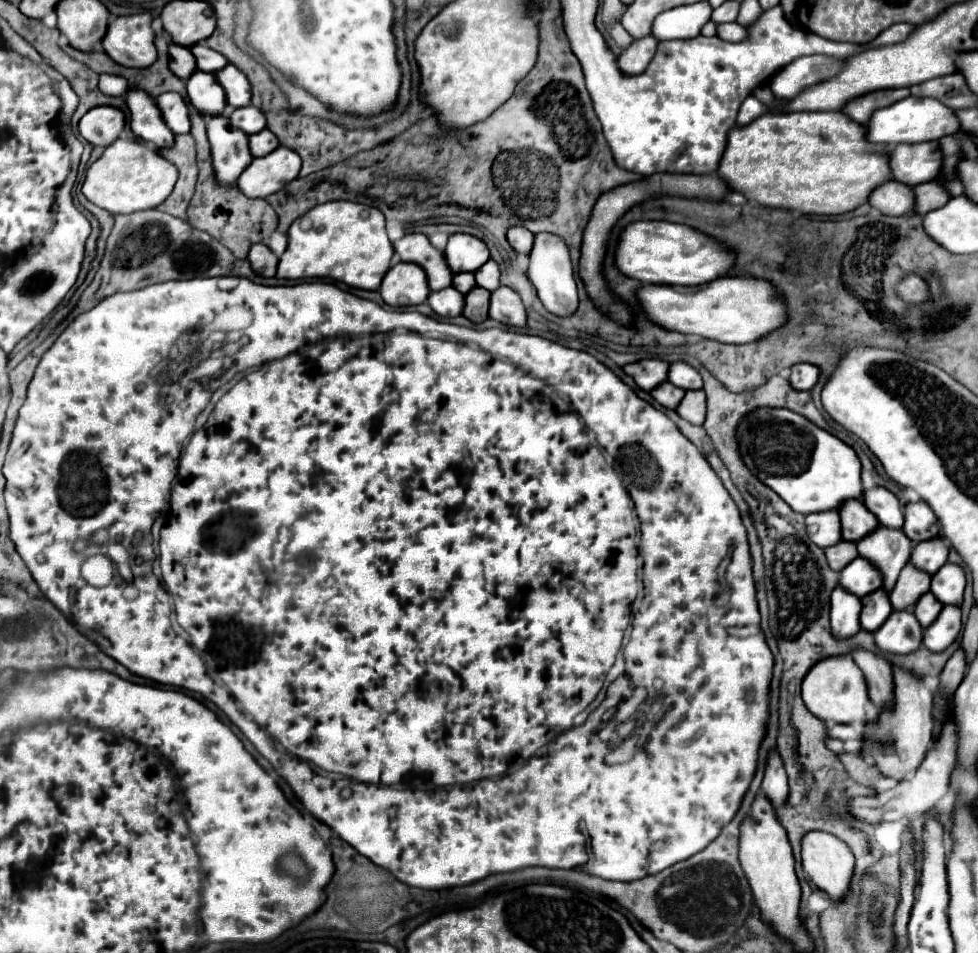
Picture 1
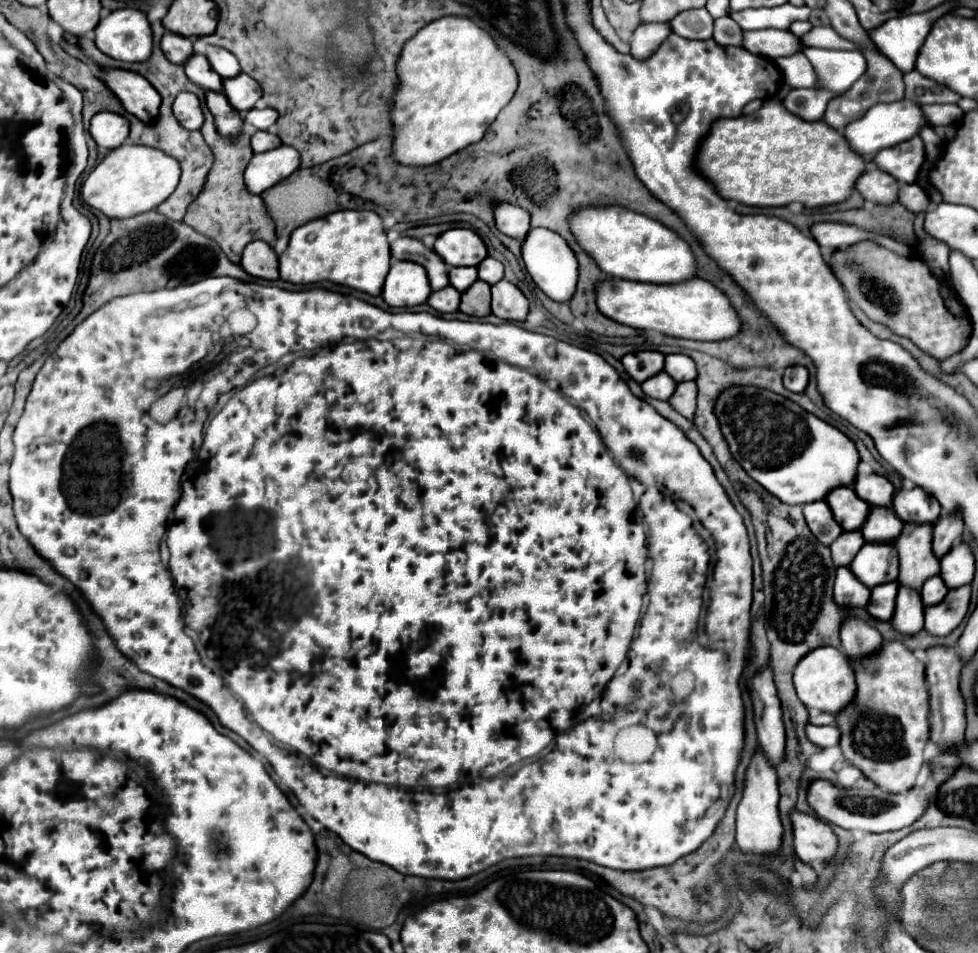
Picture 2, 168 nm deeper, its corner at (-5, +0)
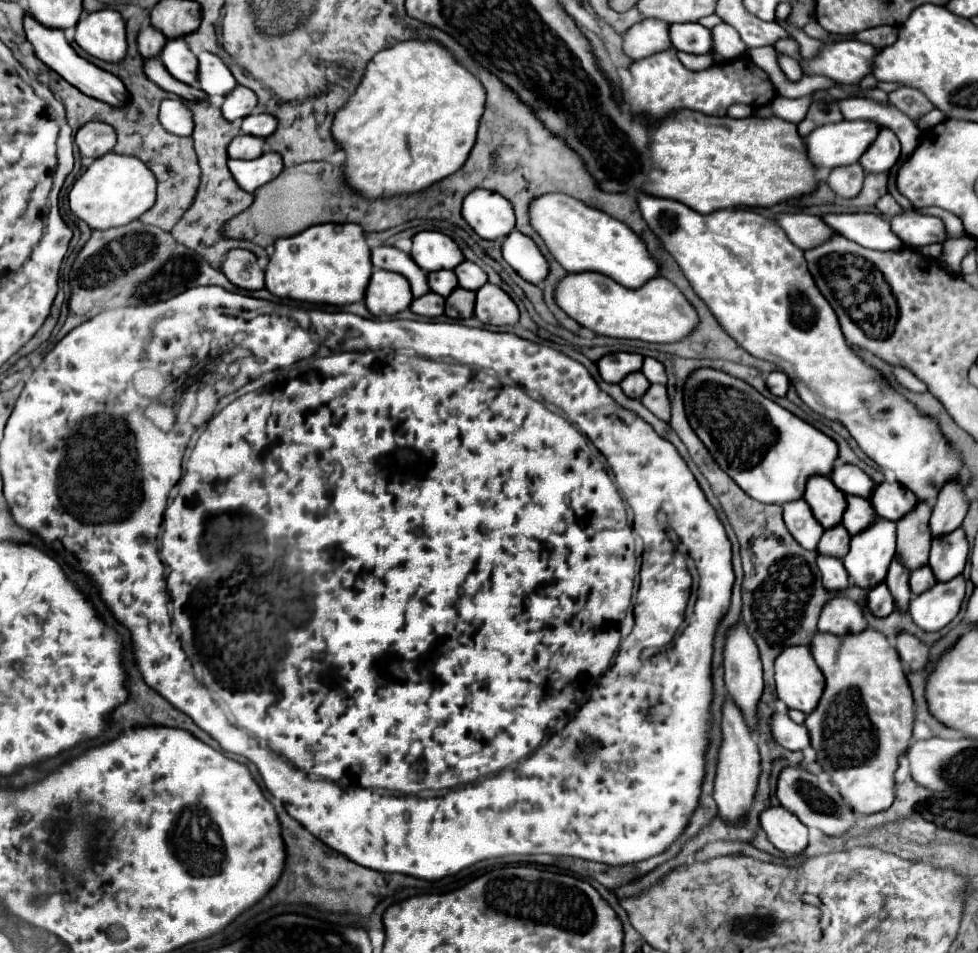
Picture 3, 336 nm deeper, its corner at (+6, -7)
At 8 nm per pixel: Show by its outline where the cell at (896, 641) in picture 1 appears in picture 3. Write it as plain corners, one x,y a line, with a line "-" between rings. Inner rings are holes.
895,556
891,566
889,566
889,574
887,574
885,582
887,582
887,586
889,586
889,590
891,590
893,598
895,598
897,608
901,608
901,610
907,610
907,602
911,598
909,576
911,576
909,568

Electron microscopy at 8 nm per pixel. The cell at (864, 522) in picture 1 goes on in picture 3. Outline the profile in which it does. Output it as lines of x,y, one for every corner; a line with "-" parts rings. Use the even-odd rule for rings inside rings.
811,476
807,480
803,500
811,506
813,516
823,528
833,528
841,522
845,512
845,494
841,494
827,476

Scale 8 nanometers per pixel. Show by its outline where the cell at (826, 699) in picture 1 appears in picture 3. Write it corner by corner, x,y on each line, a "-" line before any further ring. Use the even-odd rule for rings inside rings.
785,646
779,652
775,658
775,684
779,700
783,700
787,708
795,708
805,714
817,706
817,698
821,698
821,690
825,688
823,674
817,670
817,664
813,662
811,650
807,646

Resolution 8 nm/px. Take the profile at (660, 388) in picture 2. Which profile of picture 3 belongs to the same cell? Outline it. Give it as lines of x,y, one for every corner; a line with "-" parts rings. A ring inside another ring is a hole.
631,372
621,380
619,386
629,398
641,398
641,394
645,394
645,390
649,388
649,382
645,382
645,376
641,372

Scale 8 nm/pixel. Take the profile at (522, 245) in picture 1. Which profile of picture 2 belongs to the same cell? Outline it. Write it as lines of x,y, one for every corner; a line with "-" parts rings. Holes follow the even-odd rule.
496,203
494,215
496,215
496,227
504,235
520,239
520,241
526,239
526,235
530,231
530,215
526,209
508,205
508,203

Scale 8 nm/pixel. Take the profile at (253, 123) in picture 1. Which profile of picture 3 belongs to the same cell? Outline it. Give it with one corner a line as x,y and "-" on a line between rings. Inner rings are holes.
249,114
241,122
241,132
249,134
249,136
267,138
277,130
277,126
279,126
279,120
273,114

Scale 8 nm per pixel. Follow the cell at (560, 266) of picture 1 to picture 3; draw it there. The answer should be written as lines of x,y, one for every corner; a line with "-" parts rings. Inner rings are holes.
513,230
511,234
507,234
503,238
501,254
503,254
503,260
521,278
525,278
531,284
539,284
549,272
547,260
543,258
543,254
535,246
535,242
517,230

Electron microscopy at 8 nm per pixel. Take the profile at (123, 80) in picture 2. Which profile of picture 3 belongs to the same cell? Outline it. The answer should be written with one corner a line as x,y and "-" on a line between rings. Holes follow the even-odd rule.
25,14
25,18
23,18
23,30
25,30
27,40
33,44
35,54
37,54
51,70
55,70
61,78
65,78
69,84
73,84
75,88
79,88
83,94
87,94
87,96
91,96
91,98
97,98
97,100
103,100
103,102
107,102
107,104
111,104
111,106
121,106
121,104
127,102
127,90
125,90
123,82
121,82
117,76
109,74
109,72
97,68
95,64
91,64
89,60
81,58
81,56
71,48
71,44
65,40
63,30
59,30
59,28
47,28
47,26
35,22
33,16
29,16
29,14

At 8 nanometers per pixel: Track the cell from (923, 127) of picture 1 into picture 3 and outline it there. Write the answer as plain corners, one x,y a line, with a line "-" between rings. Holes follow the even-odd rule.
841,120
815,128
805,138
807,158
815,168
849,166
859,160
865,148
877,138
879,126
865,120

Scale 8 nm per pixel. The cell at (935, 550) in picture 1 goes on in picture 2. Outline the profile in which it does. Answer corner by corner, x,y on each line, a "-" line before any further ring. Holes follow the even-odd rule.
960,513
956,515
948,515
948,517
940,517
934,525
934,541
932,541
932,549
934,549
934,555
938,559
942,559
950,549
952,545
960,539
962,535
962,517

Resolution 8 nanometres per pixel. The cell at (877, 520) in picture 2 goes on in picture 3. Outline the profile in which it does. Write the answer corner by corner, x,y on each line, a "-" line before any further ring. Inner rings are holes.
847,496
847,508
843,514
843,524
851,536
865,530
873,520
875,520
875,510
867,498

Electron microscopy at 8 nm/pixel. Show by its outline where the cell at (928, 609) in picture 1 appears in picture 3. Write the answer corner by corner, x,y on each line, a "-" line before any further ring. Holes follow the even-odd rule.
927,564
913,570
911,578
909,578
913,594
921,594
921,592
929,590
929,586
933,586
933,582
937,582
937,580
935,580
935,576
933,576
933,572
931,572
931,568

